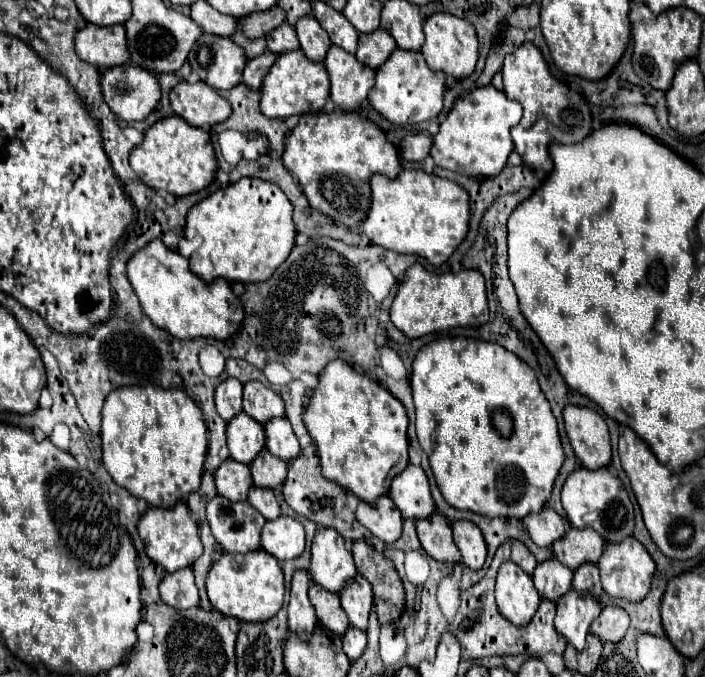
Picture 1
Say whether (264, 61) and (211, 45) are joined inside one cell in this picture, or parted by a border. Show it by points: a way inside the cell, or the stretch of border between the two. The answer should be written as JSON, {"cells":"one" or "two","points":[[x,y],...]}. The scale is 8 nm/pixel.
{"cells":"two","points":[[243,83],[243,71],[249,59]]}

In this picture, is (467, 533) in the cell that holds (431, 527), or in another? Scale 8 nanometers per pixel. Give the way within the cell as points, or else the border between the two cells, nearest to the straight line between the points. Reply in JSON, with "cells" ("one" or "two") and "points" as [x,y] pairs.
{"cells":"two","points":[[451,523],[453,539],[456,543],[456,546],[458,546],[459,548],[459,555],[461,555],[461,563]]}

